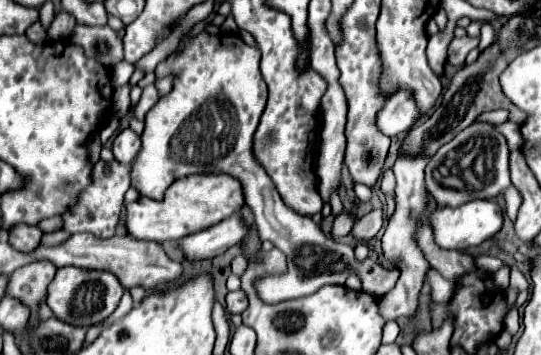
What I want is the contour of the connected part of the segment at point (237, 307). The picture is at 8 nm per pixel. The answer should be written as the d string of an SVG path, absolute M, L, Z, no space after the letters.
M242 289L232 291L232 293L226 295L226 309L228 309L230 315L242 313L246 307L248 307L248 299L246 299L246 293Z

